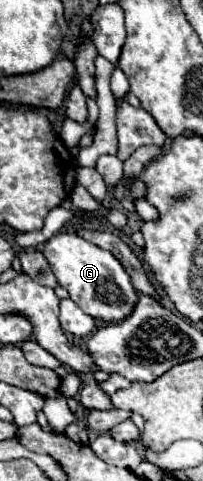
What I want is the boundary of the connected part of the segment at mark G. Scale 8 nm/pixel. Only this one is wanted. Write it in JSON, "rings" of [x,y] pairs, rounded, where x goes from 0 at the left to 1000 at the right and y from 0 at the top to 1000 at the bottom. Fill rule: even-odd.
{"rings":[[[276,486],[236,499],[217,532],[286,590],[345,611],[345,624],[365,624],[433,657],[512,669],[591,669],[650,649],[650,636],[670,632],[660,595],[601,549],[542,524],[424,503],[374,486]]]}

